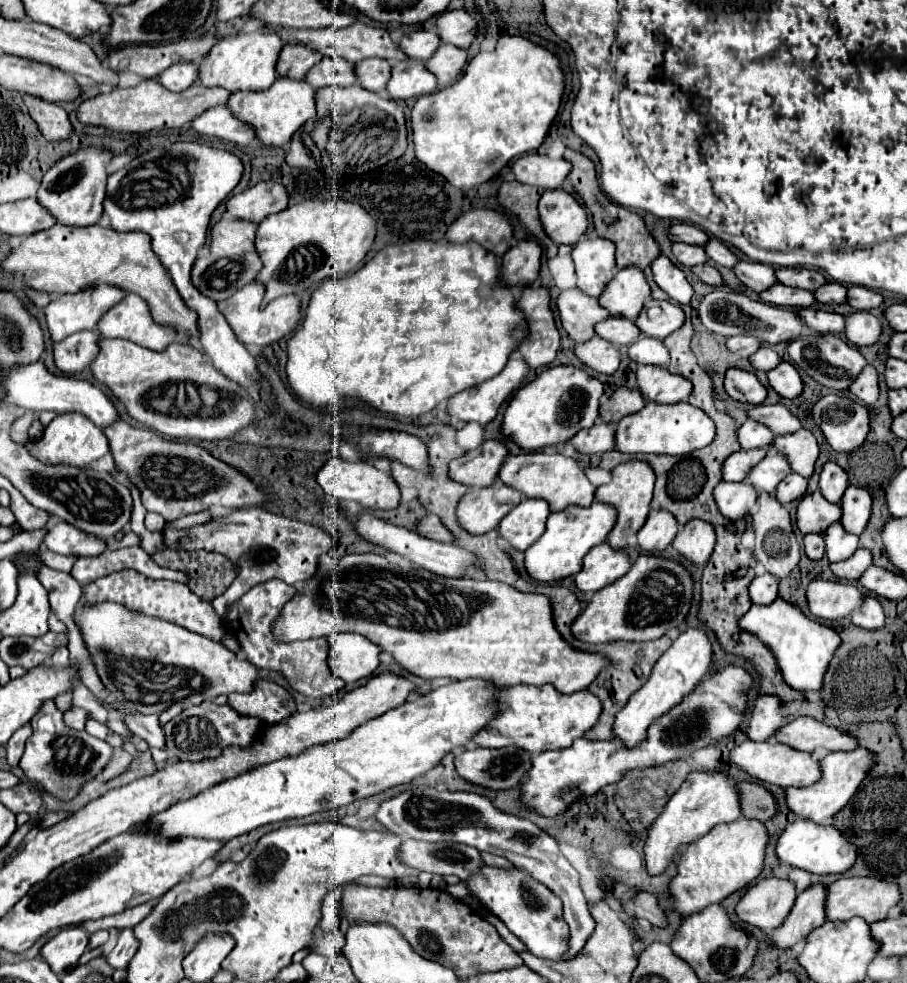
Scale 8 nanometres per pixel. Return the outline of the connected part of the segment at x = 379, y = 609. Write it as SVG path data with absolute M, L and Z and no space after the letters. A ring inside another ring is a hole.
M349 554L341 556L333 568L319 566L315 576L283 606L273 622L273 636L277 642L329 638L341 632L357 632L369 638L381 650L389 652L409 674L425 680L481 678L499 688L513 684L551 684L561 694L573 694L585 690L597 676L597 670L605 666L605 658L599 654L575 650L561 638L555 630L547 596L523 594L495 580L445 578L423 568L401 568L379 554Z

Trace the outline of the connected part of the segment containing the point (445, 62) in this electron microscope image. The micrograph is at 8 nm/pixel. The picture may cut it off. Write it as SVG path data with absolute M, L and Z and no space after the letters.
M441 44L437 52L425 62L425 68L435 74L437 88L445 88L455 82L455 78L461 74L463 66L467 62L467 52L457 50L455 46Z

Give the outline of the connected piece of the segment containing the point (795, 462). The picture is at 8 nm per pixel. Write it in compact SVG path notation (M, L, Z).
M801 428L793 434L775 436L771 448L787 458L793 472L801 474L803 478L809 478L813 474L813 466L819 456L819 444L809 430Z

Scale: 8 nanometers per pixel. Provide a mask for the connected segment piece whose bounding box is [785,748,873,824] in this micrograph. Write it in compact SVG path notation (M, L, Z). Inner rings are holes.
M855 748L851 752L827 754L821 760L821 778L815 784L805 786L805 788L787 788L785 802L787 802L789 810L793 814L797 814L799 818L819 824L819 822L831 818L833 814L837 814L837 810L841 810L849 802L849 798L857 792L861 778L865 778L865 770L869 770L871 764L873 764L873 754L865 748Z

